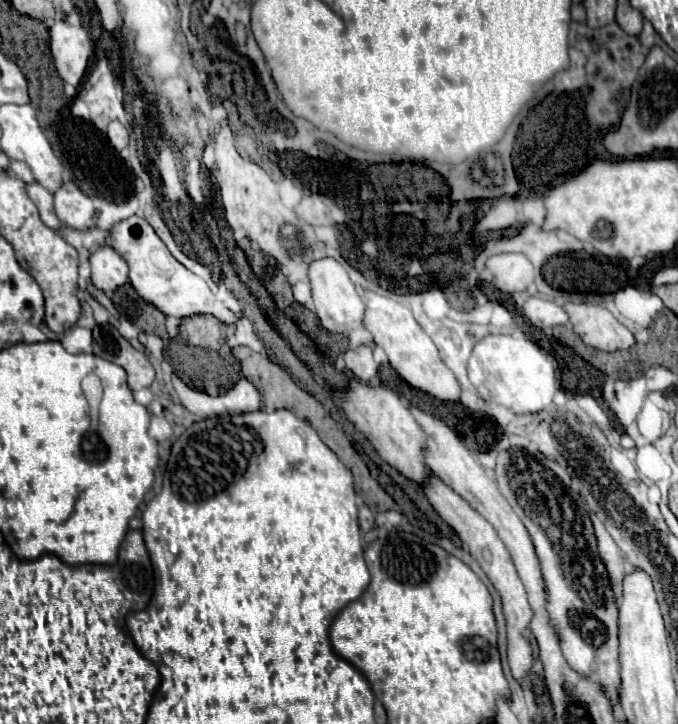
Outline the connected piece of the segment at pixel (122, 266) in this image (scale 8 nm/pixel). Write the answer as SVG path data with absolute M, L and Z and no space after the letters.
M102 246L90 256L90 266L92 266L92 284L102 290L102 292L112 292L126 284L128 280L128 266L126 262L110 248Z

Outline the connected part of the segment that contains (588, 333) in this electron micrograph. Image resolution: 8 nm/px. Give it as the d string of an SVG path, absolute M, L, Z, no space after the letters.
M566 304L564 308L570 316L574 332L584 340L584 344L604 352L626 350L634 344L632 332L606 308L596 304Z

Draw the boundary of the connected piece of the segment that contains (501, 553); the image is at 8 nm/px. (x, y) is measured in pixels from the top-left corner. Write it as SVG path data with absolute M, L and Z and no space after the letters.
M432 476L430 484L424 486L424 494L428 496L430 504L440 514L440 518L456 530L462 544L470 550L472 558L480 564L480 568L484 570L488 580L498 590L498 594L502 598L502 608L504 608L504 614L506 614L506 620L508 620L508 664L510 664L516 680L528 678L530 666L532 666L532 648L530 648L530 642L522 636L522 630L528 628L528 622L532 620L532 610L530 610L524 586L522 586L522 582L516 574L516 568L512 564L512 558L510 558L506 546L502 544L498 534L490 528L490 524L486 520L482 520L482 516L478 516L478 512L474 512L470 508L470 504L466 504L466 500L462 500L456 492L446 488L446 484L442 484L442 480L438 480L436 476Z

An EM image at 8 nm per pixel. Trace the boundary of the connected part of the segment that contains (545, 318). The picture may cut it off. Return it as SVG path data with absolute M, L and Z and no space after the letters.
M528 298L524 304L524 316L536 326L536 328L552 328L558 324L566 324L568 316L562 306L544 300L544 298Z

